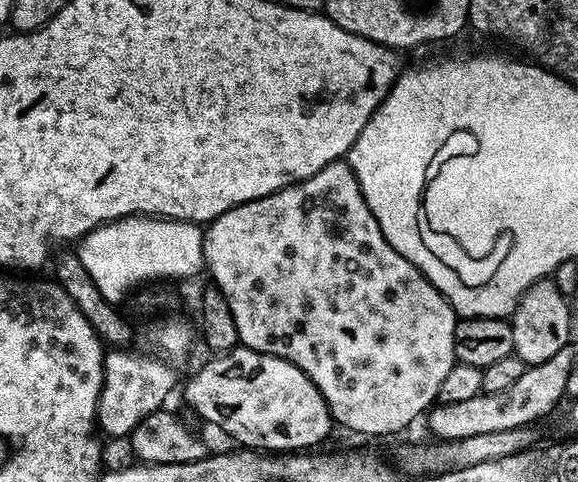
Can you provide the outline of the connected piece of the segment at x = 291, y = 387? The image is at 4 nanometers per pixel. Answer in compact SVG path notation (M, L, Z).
M241 346L231 350L231 352L224 352L215 355L214 360L210 360L190 381L186 384L186 400L207 420L210 424L215 424L222 432L227 432L232 439L235 440L235 445L241 446L246 450L261 450L266 454L294 454L299 450L310 450L318 444L332 429L332 421L330 418L330 411L328 410L328 402L324 402L324 394L320 394L320 390L316 390L316 386L312 382L312 378L308 378L308 374L304 374L304 370L300 370L291 360L285 360L279 356L272 354L264 354L257 352L251 348L243 348Z

